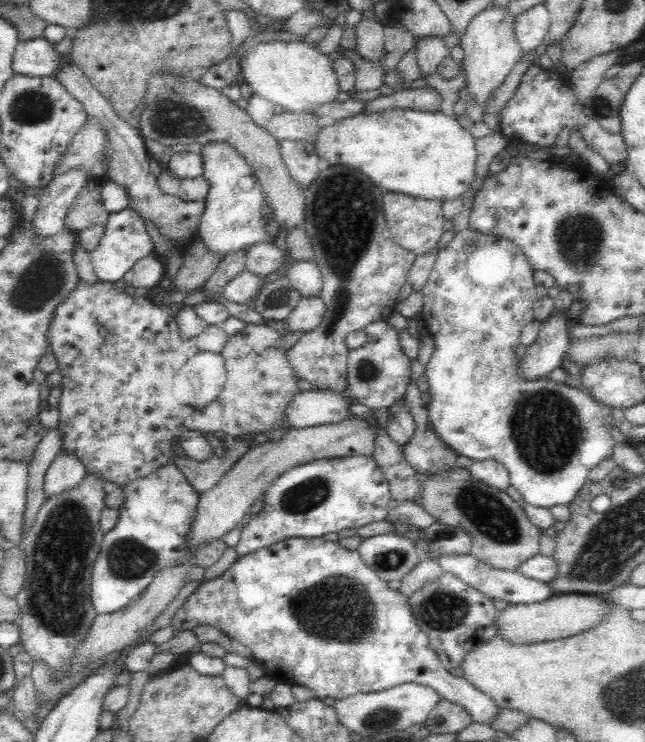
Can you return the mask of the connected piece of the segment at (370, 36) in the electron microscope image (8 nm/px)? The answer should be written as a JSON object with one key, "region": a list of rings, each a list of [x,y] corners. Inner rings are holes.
{"region":[[[365,18],[355,27],[357,44],[354,52],[360,59],[368,63],[380,63],[385,58],[384,27],[385,24]]]}

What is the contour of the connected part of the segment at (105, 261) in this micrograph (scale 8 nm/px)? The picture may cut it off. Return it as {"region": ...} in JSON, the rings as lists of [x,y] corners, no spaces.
{"region":[[[126,206],[116,212],[106,213],[102,223],[103,233],[100,242],[90,253],[93,271],[98,279],[116,283],[124,279],[140,259],[157,256],[145,220],[138,211]]]}

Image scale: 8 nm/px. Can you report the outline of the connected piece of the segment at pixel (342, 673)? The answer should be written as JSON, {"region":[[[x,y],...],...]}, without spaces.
{"region":[[[295,537],[276,542],[273,546],[255,550],[252,554],[247,554],[247,556],[241,557],[237,562],[234,562],[221,576],[209,582],[202,582],[179,608],[171,623],[178,631],[192,630],[197,625],[204,624],[215,626],[224,635],[230,637],[231,640],[240,641],[244,646],[248,647],[256,663],[262,666],[267,677],[275,679],[278,682],[288,683],[289,685],[301,684],[302,686],[308,686],[308,688],[316,691],[320,699],[326,698],[326,696],[341,699],[353,694],[388,690],[388,688],[406,682],[413,682],[414,684],[418,683],[422,686],[427,686],[442,696],[442,698],[463,706],[470,713],[473,722],[478,724],[490,726],[498,718],[498,714],[500,714],[500,707],[494,702],[492,697],[472,686],[467,680],[464,680],[464,677],[454,676],[449,673],[449,669],[438,660],[435,651],[429,646],[428,636],[424,632],[421,632],[416,624],[407,597],[399,591],[398,587],[378,578],[362,561],[357,550],[342,548],[336,542],[326,542],[326,540],[322,540],[321,538]]]}

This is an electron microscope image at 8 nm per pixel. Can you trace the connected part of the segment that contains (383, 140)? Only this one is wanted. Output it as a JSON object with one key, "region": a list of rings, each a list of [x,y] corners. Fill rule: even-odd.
{"region":[[[384,110],[380,114],[357,114],[334,125],[320,128],[314,147],[327,166],[342,164],[358,168],[384,193],[402,193],[422,200],[456,200],[465,197],[476,180],[477,149],[474,135],[464,129],[458,118],[437,112],[418,110]]]}

